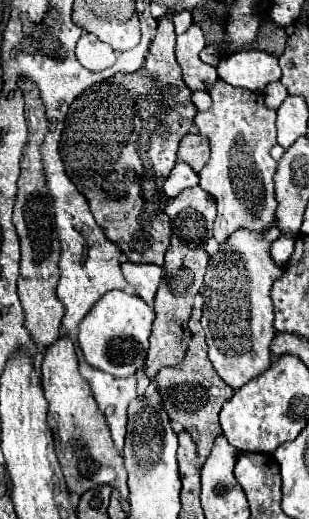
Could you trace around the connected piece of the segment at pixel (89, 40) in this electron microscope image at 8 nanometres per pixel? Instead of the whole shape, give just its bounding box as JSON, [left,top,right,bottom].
[76,33,116,71]

